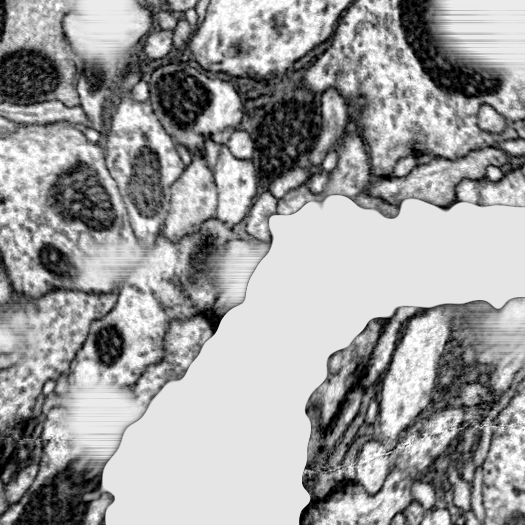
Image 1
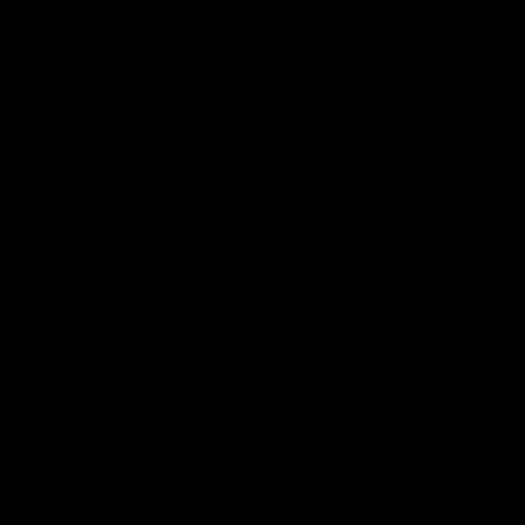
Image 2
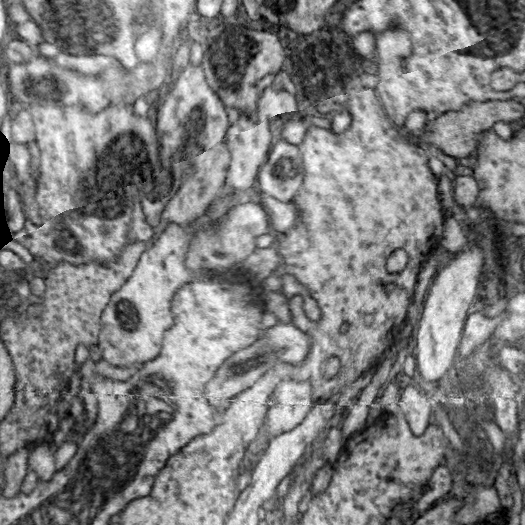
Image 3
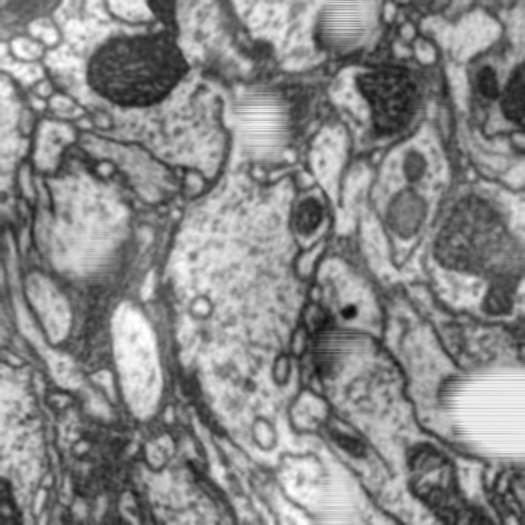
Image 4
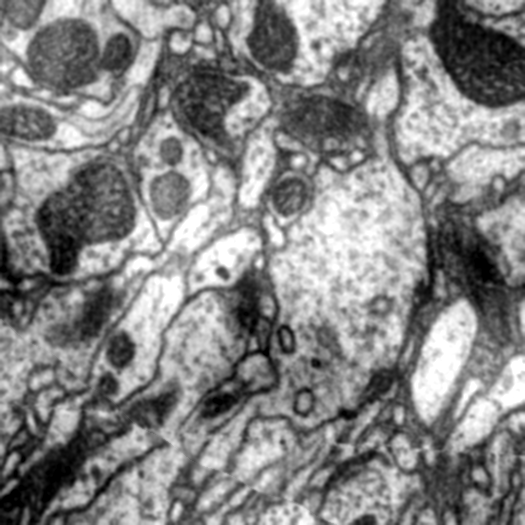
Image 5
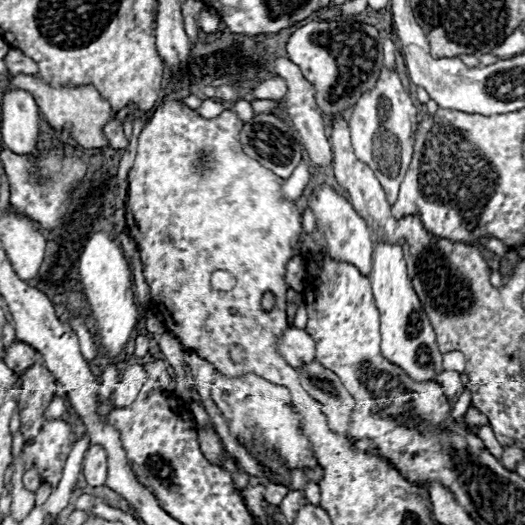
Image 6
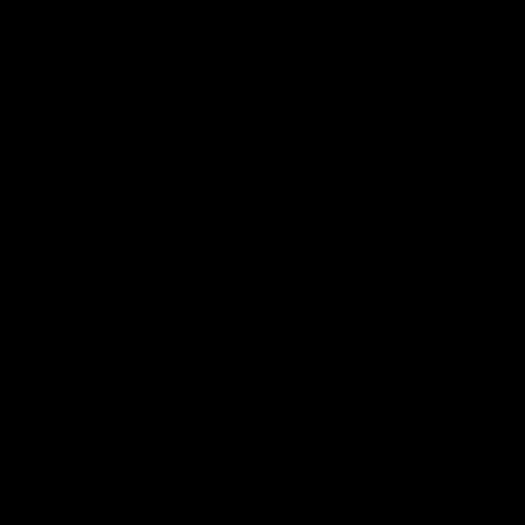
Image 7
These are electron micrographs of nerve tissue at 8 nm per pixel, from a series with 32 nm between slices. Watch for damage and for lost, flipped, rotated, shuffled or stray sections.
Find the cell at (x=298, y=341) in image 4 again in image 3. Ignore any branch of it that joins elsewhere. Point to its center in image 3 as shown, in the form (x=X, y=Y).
(x=291, y=289)

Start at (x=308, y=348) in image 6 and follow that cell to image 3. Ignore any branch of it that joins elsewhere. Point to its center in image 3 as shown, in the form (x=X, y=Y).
(x=292, y=346)

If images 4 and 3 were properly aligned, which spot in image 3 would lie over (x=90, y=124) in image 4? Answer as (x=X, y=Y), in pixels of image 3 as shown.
(x=515, y=89)

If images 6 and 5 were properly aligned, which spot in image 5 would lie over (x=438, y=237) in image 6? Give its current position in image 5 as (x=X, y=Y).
(x=99, y=274)

